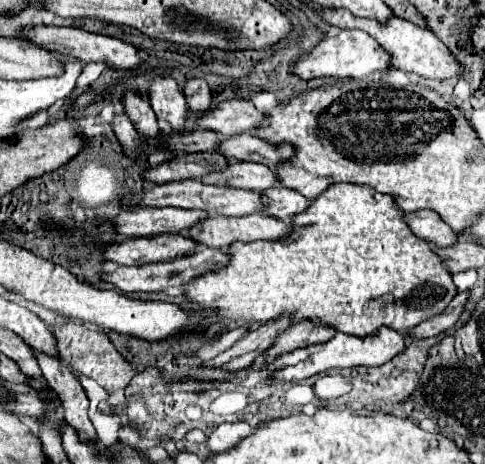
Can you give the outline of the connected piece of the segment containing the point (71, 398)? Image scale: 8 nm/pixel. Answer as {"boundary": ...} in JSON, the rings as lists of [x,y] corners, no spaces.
{"boundary":[[[31,349],[31,353],[37,359],[37,365],[43,371],[47,385],[61,397],[63,409],[65,409],[65,421],[77,429],[81,441],[95,441],[97,435],[87,417],[89,399],[79,379],[69,371],[69,367],[59,357],[47,355],[37,349]]]}

